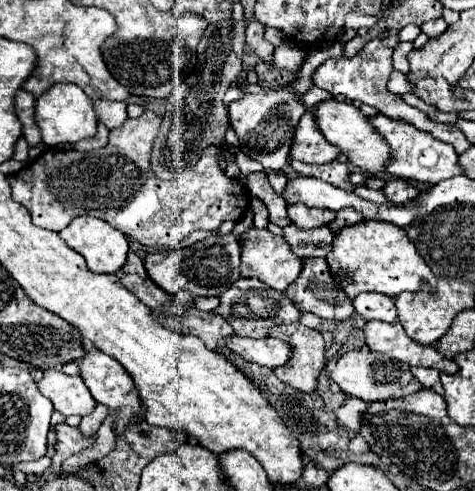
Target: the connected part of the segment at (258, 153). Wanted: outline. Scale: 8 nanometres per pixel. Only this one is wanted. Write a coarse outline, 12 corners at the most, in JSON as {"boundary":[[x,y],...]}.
{"boundary":[[313,49],[297,79],[229,103],[241,151],[265,169],[289,161],[313,71],[339,57]]}

